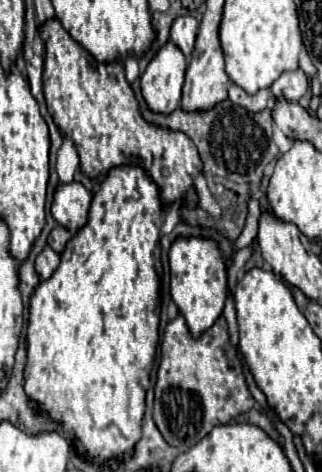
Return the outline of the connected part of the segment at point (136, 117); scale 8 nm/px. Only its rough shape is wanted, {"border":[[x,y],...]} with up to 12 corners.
{"border":[[41,25],[43,93],[85,175],[141,165],[163,205],[201,173],[183,131],[143,119],[123,63]]}

